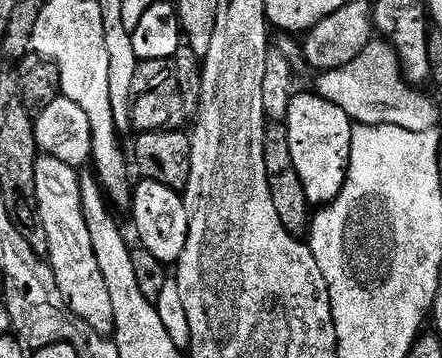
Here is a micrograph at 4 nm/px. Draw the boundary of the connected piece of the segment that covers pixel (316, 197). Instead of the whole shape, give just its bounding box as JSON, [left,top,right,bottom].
[289,93,355,204]

